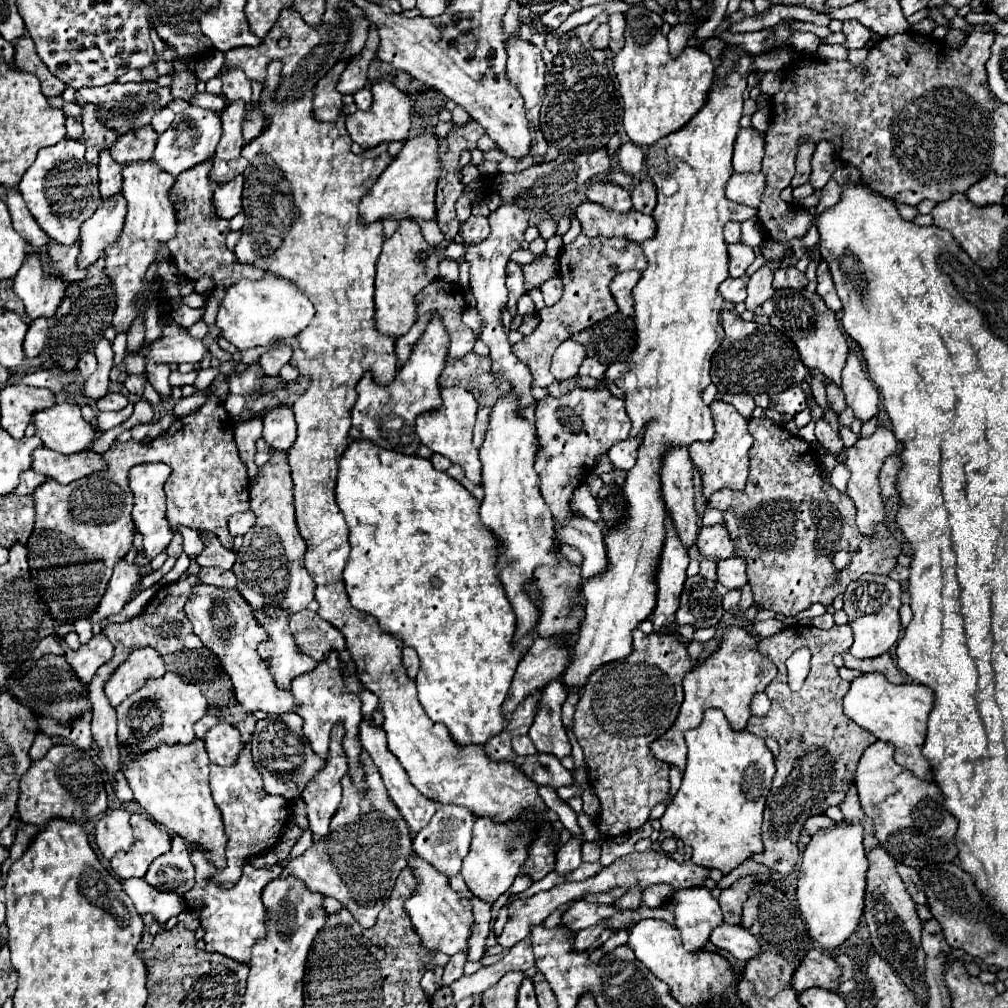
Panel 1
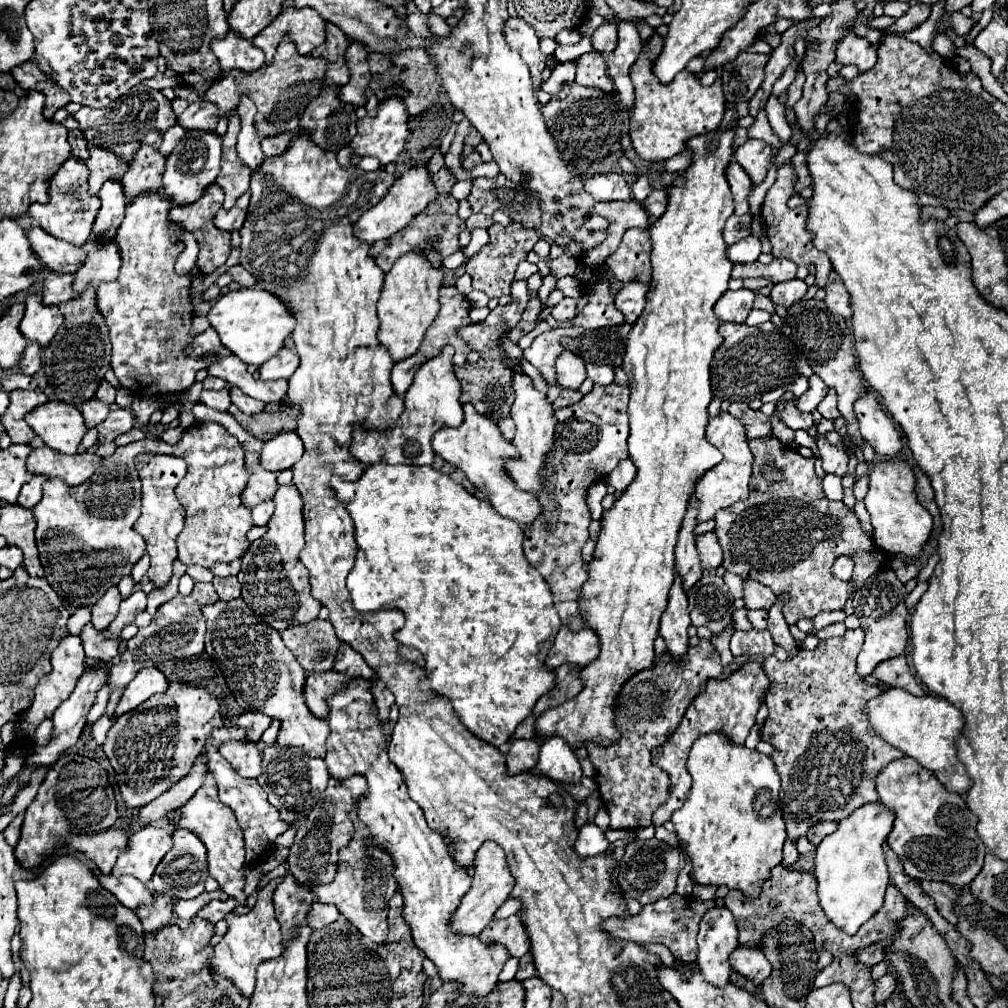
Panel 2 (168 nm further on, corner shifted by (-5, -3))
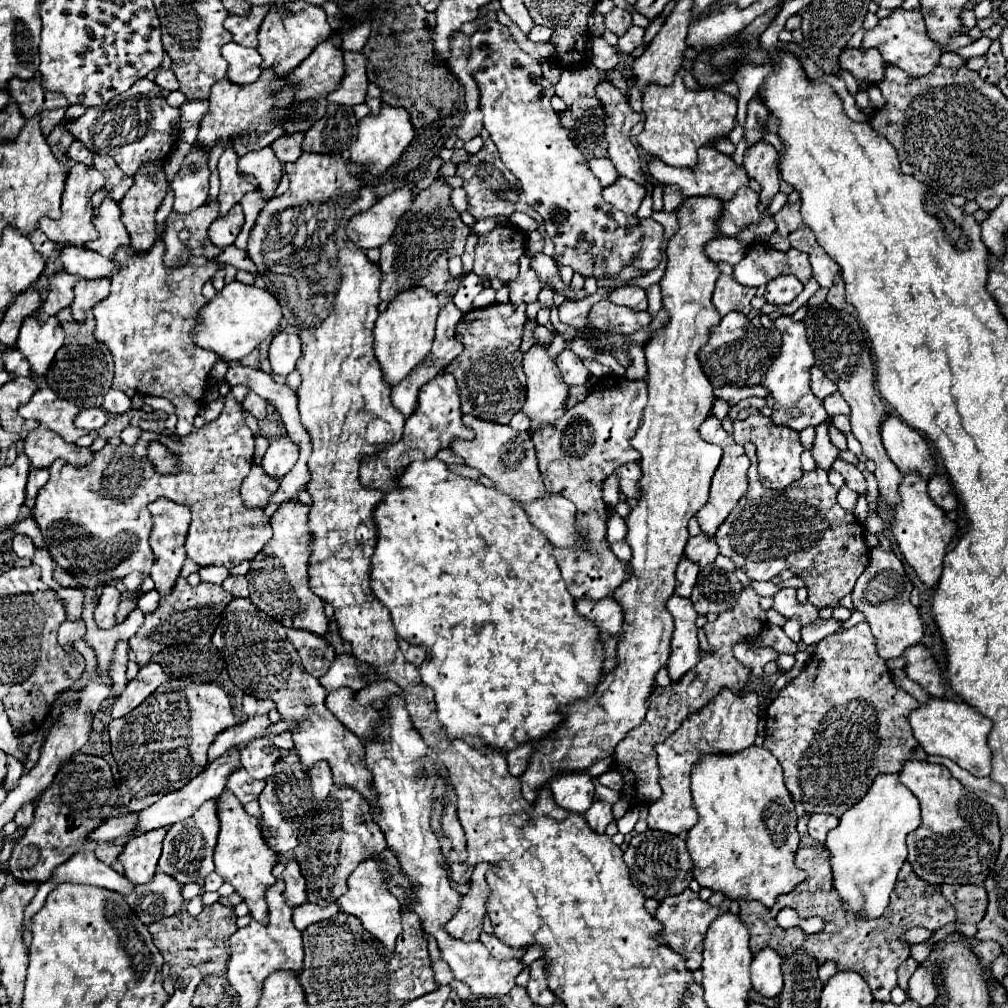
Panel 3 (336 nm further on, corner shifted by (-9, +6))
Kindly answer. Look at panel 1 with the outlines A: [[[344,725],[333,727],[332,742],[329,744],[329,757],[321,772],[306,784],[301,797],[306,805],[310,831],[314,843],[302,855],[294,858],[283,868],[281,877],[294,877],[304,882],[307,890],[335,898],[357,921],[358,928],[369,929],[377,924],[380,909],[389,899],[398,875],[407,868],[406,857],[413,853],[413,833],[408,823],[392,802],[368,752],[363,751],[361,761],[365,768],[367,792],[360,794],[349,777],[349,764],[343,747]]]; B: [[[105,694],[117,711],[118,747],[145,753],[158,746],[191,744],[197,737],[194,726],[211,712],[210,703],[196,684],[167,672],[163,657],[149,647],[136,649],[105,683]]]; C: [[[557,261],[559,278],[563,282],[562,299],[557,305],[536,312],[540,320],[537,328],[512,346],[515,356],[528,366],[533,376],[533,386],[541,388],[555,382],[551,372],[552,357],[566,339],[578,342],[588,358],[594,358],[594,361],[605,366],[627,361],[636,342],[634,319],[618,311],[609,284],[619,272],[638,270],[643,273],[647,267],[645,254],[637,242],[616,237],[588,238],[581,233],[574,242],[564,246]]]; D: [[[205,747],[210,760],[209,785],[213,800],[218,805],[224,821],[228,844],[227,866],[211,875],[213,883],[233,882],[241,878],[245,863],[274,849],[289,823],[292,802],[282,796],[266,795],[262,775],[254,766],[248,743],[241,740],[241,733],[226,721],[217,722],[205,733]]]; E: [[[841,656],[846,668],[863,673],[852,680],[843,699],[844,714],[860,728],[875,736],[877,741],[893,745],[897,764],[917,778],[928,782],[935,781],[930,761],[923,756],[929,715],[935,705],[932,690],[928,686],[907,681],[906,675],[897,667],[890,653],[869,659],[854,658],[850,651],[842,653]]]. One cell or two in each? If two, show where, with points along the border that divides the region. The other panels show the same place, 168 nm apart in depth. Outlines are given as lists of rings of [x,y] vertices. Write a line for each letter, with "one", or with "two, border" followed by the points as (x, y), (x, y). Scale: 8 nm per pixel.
A: two, border (348, 775), (340, 782), (342, 792), (339, 805), (330, 818), (327, 833), (314, 842)
B: two, border (167, 672), (160, 677), (148, 680), (115, 707)
C: two, border (617, 311), (577, 331), (571, 338)
D: two, border (247, 745), (240, 752), (237, 760), (231, 765), (210, 763)
E: two, border (863, 674), (867, 672), (880, 673), (892, 683), (903, 683), (906, 681)

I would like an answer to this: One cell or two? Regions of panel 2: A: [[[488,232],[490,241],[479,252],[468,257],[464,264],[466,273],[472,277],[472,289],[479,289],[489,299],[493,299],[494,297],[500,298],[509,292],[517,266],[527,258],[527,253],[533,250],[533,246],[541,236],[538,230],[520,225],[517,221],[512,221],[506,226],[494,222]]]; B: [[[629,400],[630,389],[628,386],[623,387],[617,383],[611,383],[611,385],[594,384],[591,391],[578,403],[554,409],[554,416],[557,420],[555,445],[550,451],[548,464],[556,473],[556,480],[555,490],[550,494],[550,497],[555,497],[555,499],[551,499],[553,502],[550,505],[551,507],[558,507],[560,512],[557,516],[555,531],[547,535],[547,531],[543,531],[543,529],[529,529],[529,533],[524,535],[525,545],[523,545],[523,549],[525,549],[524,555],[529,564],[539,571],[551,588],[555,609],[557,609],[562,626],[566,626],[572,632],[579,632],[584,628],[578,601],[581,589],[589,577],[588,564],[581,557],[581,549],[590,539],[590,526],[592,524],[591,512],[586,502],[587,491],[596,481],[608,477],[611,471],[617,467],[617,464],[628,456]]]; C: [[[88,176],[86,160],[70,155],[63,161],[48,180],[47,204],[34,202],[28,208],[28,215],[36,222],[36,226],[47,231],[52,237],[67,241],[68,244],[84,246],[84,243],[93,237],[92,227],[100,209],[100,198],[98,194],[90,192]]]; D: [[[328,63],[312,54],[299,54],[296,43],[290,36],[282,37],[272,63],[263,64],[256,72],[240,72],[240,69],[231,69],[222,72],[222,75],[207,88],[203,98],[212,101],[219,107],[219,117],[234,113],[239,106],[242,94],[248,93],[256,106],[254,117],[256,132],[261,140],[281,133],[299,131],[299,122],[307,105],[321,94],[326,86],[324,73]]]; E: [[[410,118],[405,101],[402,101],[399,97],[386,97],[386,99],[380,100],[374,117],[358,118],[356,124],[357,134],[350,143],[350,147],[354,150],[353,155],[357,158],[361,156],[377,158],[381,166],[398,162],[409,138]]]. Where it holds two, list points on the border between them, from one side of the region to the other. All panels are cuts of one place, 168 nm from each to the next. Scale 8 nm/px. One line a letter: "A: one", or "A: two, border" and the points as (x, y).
A: one
B: one
C: one
D: one
E: one

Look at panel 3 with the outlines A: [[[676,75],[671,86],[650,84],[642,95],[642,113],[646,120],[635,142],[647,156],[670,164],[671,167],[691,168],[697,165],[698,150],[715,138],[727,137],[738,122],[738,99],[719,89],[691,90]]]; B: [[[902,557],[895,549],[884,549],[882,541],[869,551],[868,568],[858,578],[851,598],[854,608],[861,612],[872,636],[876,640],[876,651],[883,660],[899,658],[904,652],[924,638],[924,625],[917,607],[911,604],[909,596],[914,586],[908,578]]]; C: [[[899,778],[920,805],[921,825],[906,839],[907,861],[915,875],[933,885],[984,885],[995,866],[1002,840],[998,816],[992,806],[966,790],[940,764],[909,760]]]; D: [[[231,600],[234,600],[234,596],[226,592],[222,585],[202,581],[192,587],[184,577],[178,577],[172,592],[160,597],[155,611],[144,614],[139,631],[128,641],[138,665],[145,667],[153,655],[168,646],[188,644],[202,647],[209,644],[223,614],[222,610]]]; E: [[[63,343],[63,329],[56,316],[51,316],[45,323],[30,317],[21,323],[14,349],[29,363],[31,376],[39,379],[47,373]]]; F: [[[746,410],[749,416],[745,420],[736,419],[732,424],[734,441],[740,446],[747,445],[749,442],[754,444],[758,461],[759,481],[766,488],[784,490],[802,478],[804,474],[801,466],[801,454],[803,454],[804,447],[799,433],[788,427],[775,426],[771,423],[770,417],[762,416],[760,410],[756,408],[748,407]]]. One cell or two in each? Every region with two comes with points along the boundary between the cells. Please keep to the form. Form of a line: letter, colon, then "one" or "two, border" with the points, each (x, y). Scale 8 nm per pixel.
A: one
B: one
C: one
D: one
E: one
F: one

